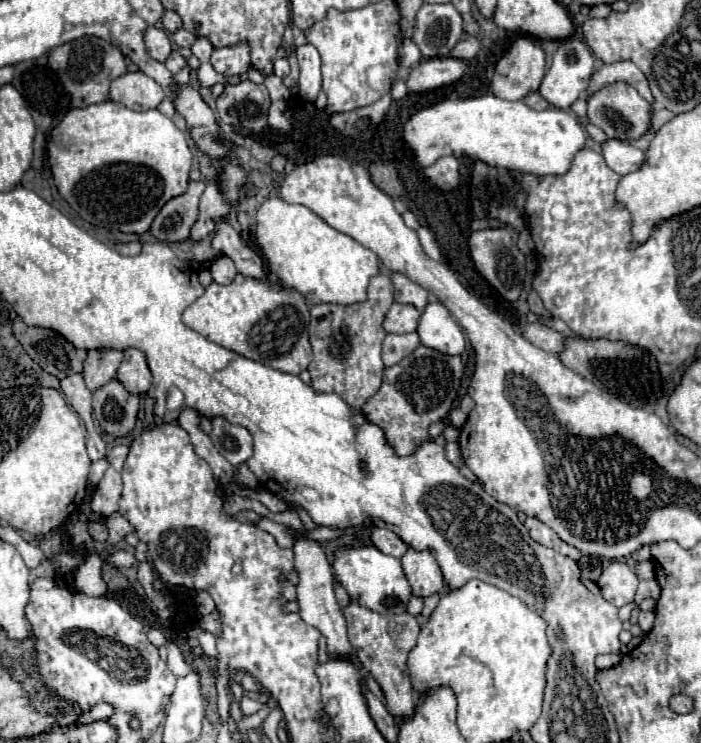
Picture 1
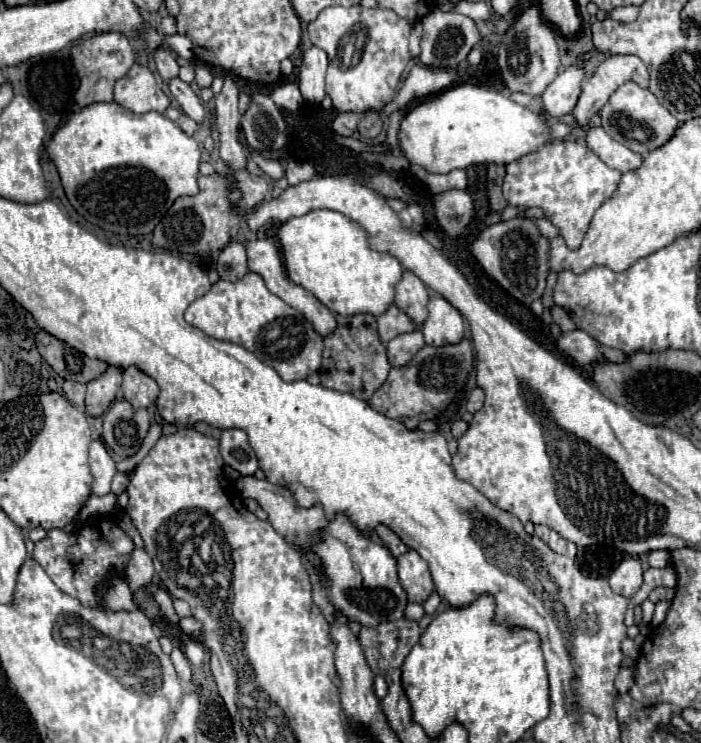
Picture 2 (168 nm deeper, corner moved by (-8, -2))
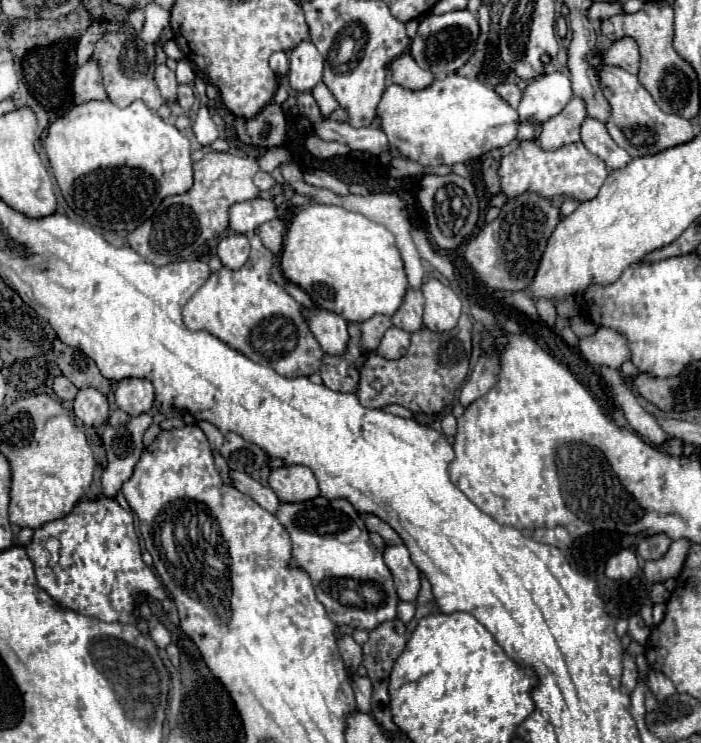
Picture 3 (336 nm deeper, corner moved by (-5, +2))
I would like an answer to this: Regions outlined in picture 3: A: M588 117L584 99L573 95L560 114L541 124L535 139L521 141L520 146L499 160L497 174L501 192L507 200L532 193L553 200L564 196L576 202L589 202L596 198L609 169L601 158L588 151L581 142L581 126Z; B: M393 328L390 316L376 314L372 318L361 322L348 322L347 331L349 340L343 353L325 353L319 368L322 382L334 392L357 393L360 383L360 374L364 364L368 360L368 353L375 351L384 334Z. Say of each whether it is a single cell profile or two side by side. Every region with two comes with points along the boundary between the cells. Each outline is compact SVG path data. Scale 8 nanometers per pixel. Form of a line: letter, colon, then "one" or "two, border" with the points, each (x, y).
A: two, border (535, 139), (537, 143), (545, 148), (554, 148), (571, 141), (580, 141)
B: two, border (360, 323), (360, 341), (369, 352)

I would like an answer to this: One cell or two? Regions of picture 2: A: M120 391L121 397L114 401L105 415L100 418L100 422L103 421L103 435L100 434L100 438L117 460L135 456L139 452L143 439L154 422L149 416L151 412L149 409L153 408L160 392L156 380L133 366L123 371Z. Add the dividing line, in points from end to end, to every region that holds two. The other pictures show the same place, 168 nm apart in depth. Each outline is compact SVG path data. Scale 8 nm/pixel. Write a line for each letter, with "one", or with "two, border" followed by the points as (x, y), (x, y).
A: two, border (120, 397), (123, 397), (136, 409), (141, 407), (148, 409)

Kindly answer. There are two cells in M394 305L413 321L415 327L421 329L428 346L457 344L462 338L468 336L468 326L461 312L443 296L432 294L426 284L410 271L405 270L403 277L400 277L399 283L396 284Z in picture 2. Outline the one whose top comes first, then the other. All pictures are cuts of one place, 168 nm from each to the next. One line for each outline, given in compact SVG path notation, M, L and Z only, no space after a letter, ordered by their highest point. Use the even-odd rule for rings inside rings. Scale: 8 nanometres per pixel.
M405 270L395 287L394 305L413 321L415 327L420 328L428 316L426 306L431 294L420 278Z
M431 294L426 308L428 316L419 329L428 346L457 344L468 336L468 326L463 315L443 296Z

